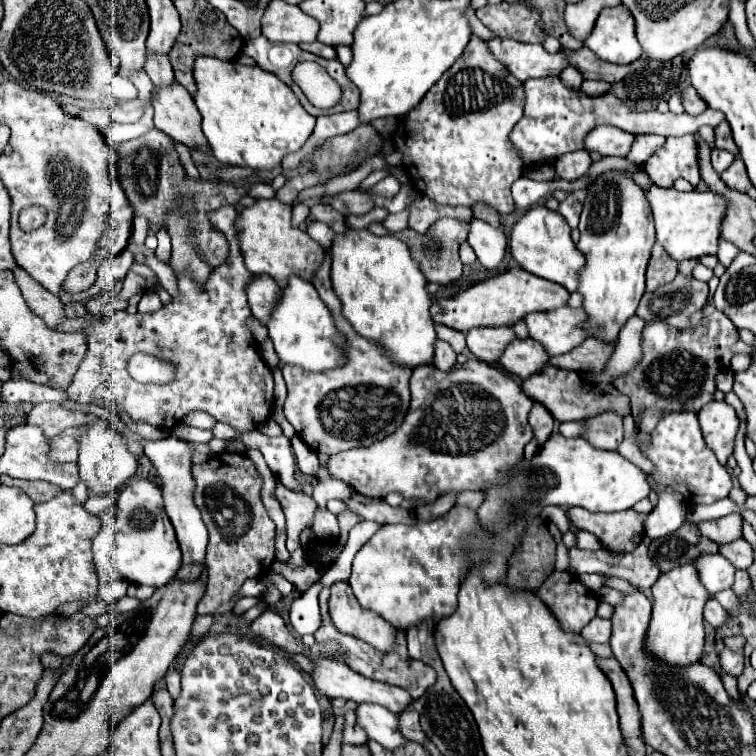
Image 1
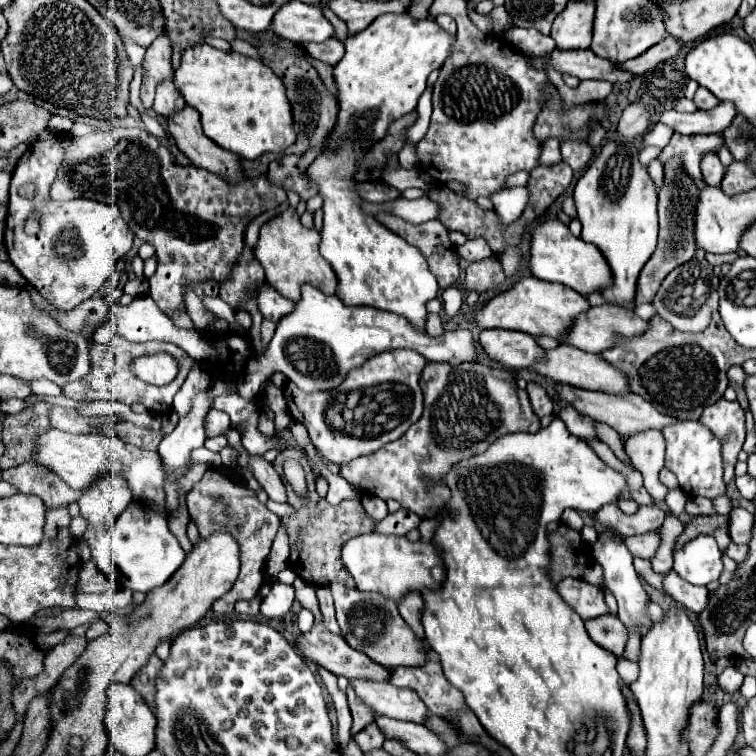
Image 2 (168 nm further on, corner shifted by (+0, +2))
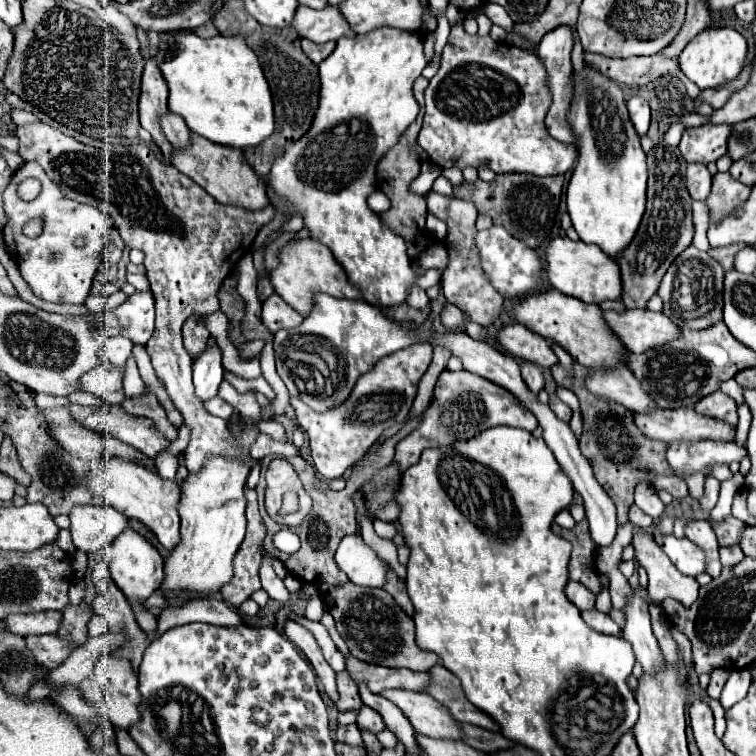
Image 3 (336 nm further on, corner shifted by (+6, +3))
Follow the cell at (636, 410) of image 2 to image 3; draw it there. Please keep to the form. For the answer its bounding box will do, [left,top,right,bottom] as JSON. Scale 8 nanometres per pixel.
[632,410,736,442]

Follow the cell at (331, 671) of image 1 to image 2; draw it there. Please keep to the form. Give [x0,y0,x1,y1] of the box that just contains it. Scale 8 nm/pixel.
[352,679,428,723]

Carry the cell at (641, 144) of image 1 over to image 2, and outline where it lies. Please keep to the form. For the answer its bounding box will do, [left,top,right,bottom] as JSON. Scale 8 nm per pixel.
[644,123,672,147]

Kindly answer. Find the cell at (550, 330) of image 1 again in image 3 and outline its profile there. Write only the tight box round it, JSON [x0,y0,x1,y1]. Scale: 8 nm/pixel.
[604,310,680,354]

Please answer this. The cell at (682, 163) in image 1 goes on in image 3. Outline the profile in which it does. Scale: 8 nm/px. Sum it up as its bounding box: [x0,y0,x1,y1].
[680,124,730,164]

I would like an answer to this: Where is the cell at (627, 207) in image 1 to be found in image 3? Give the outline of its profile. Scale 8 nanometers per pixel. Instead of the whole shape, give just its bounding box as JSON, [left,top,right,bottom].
[566,66,646,260]

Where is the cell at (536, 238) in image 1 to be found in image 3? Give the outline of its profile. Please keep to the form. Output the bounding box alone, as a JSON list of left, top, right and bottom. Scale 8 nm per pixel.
[544,236,622,302]

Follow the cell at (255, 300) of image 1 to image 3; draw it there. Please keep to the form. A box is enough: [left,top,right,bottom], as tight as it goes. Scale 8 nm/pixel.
[262,294,302,332]

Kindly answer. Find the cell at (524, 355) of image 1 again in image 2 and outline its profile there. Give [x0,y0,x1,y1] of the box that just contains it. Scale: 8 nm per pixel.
[532,345,632,395]

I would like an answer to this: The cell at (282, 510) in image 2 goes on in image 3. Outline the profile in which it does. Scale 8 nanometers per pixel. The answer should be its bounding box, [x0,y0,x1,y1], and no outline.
[120,393,177,442]

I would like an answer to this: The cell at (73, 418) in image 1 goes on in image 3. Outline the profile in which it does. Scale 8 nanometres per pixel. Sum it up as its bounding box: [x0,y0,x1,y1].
[68,404,168,458]

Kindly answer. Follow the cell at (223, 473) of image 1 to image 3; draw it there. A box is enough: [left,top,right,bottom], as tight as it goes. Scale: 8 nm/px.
[220,488,266,606]

